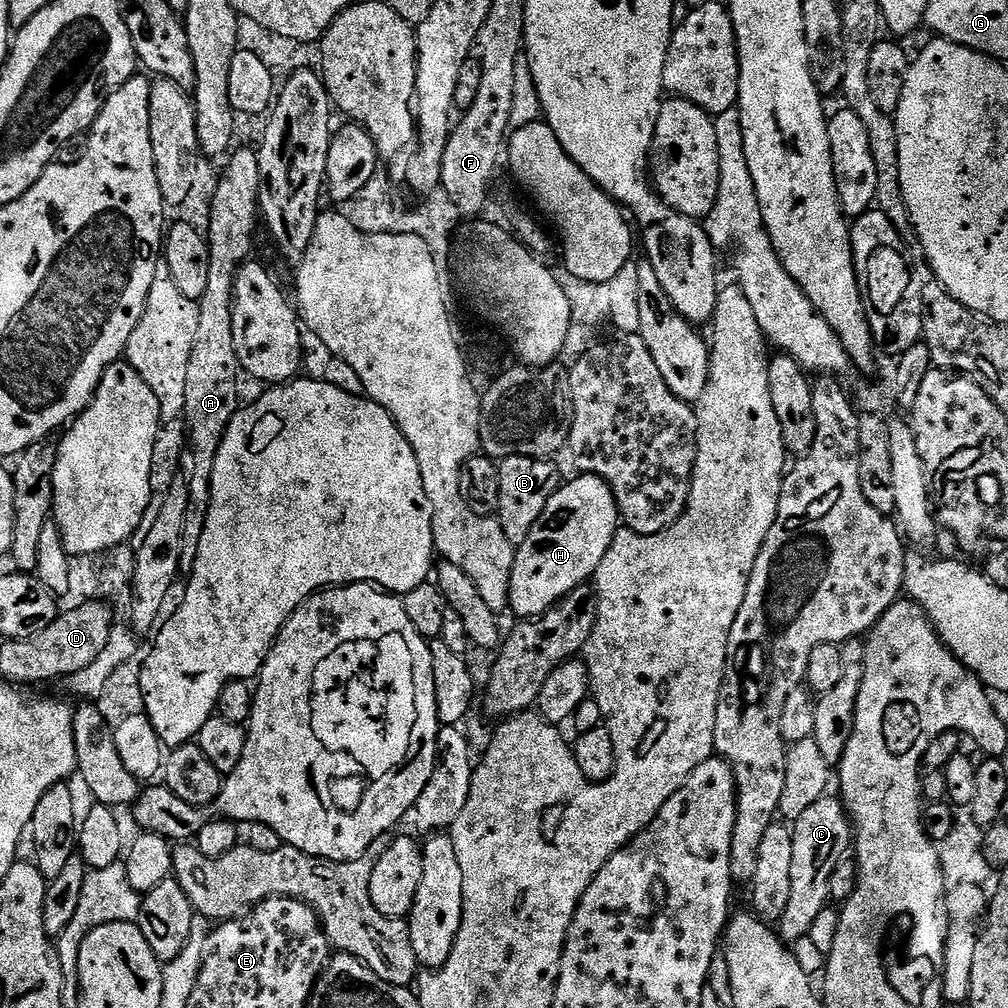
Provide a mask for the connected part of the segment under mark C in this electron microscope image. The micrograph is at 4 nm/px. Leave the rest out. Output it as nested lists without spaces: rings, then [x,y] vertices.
[[[835,795],[832,796],[820,796],[791,825],[794,854],[790,865],[790,902],[786,906],[786,914],[782,914],[778,922],[778,935],[789,946],[807,936],[818,914],[829,907],[831,875],[854,848],[854,829],[848,811]]]

